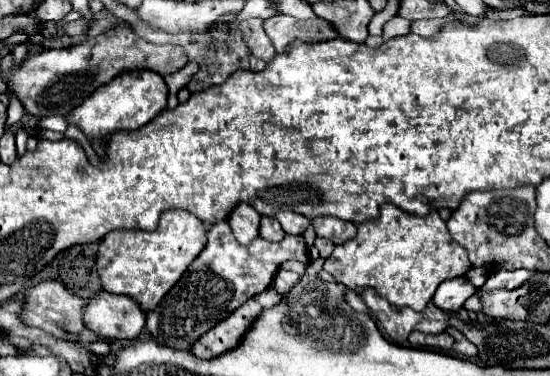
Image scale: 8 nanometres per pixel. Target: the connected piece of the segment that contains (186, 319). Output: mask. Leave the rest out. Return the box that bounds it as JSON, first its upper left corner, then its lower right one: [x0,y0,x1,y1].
[147,220,309,350]

